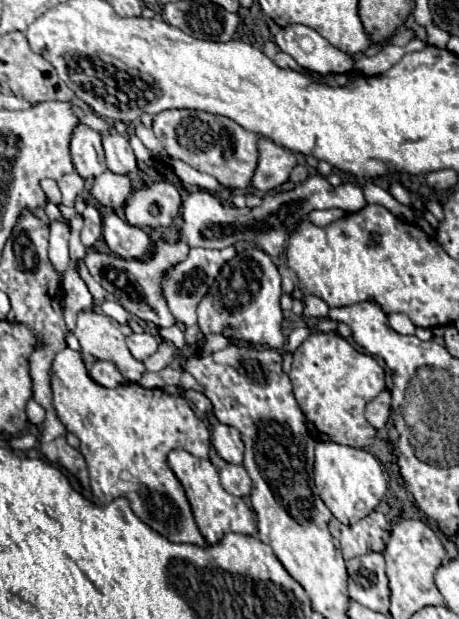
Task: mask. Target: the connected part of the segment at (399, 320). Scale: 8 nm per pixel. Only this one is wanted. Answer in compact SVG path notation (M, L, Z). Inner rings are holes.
M391 313L389 315L389 325L395 333L401 333L401 335L415 335L415 325L411 323L411 319L403 313Z

